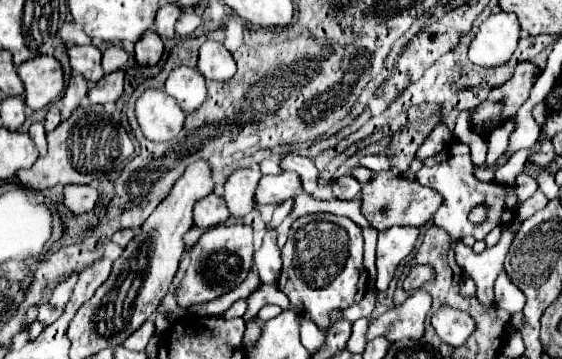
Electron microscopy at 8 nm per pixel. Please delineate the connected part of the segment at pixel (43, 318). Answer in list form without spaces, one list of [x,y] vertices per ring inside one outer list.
[[[48,303],[39,306],[39,313],[37,320],[43,324],[44,328],[55,322],[61,314],[64,312],[64,307],[62,309],[53,309]]]

